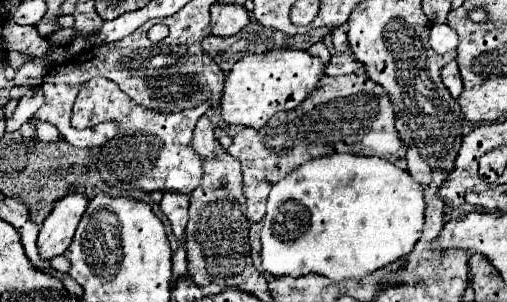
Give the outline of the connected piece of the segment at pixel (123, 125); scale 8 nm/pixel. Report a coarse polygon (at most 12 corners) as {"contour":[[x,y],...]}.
{"contour":[[108,78],[82,84],[74,128],[118,122],[108,186],[190,194],[192,128],[208,102],[160,114]]}

